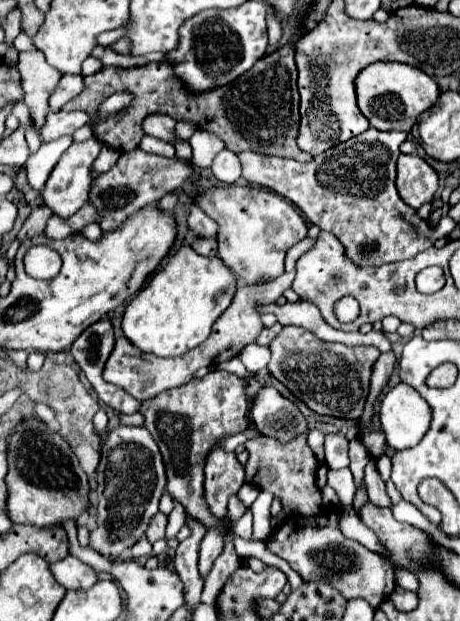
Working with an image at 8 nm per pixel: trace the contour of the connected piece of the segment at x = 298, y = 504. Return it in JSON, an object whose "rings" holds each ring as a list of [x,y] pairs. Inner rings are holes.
{"rings":[[[259,433],[257,437],[245,441],[245,447],[249,451],[249,461],[245,467],[245,481],[251,481],[263,491],[273,493],[283,503],[283,515],[275,519],[277,523],[285,521],[291,515],[317,515],[317,511],[321,511],[323,499],[321,499],[321,491],[315,485],[315,471],[319,463],[311,447],[307,445],[305,435],[283,445]]]}

